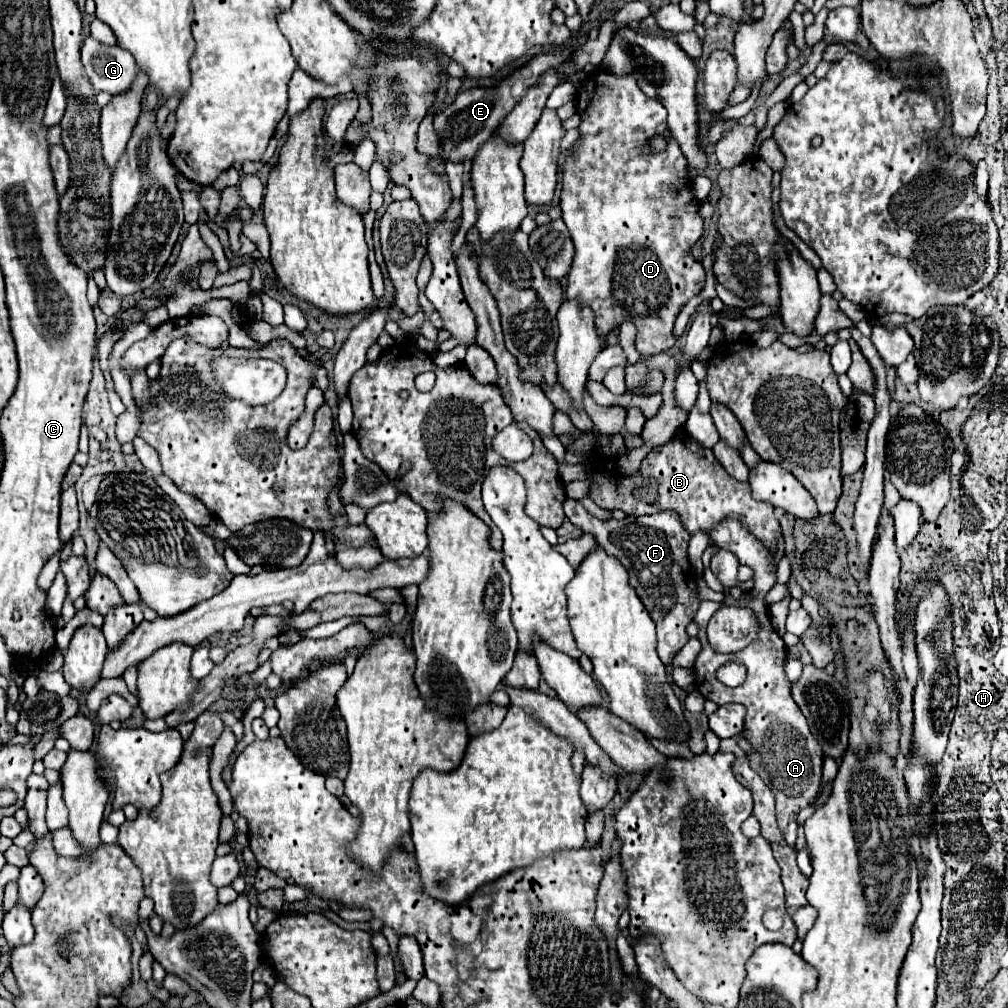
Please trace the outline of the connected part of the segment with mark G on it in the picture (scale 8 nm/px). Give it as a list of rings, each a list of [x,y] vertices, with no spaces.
[[[91,35],[81,45],[81,61],[85,73],[97,91],[119,95],[135,81],[139,71],[133,55],[119,45],[105,45]]]

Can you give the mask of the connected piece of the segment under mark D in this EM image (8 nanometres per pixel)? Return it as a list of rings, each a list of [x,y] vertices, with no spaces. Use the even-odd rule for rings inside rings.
[[[599,65],[591,73],[587,73],[585,79],[581,81],[581,85],[577,87],[575,103],[577,103],[577,115],[581,117],[579,139],[573,143],[573,147],[569,149],[569,157],[565,159],[565,165],[563,165],[563,189],[561,189],[563,221],[565,221],[565,225],[567,225],[567,229],[569,229],[571,237],[573,237],[573,243],[575,243],[575,257],[573,257],[573,265],[571,265],[571,271],[569,271],[569,277],[567,277],[565,297],[567,299],[579,299],[581,303],[589,305],[595,311],[595,327],[597,327],[599,335],[607,335],[617,325],[621,325],[625,319],[631,319],[637,325],[637,339],[635,339],[637,351],[641,353],[641,357],[651,357],[651,355],[663,353],[663,351],[667,351],[667,349],[671,349],[675,345],[673,323],[675,323],[681,307],[691,297],[699,295],[699,291],[703,289],[703,283],[705,283],[705,269],[691,255],[691,247],[703,235],[703,217],[699,215],[701,201],[693,193],[693,179],[687,175],[687,161],[685,161],[677,141],[671,137],[671,133],[667,129],[667,109],[657,99],[649,99],[639,89],[635,77],[631,77],[631,75],[617,77],[609,69],[603,69],[603,65]],[[657,135],[663,135],[667,139],[667,147],[663,151],[653,151],[653,149],[643,151],[643,147]]]

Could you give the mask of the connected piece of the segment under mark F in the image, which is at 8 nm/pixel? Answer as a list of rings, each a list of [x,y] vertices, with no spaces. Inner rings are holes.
[[[565,499],[563,509],[575,527],[581,527],[585,533],[593,533],[597,543],[623,563],[631,577],[631,585],[635,587],[639,599],[647,605],[647,611],[657,625],[659,657],[665,665],[671,665],[677,651],[689,641],[685,629],[699,609],[695,571],[687,559],[687,545],[691,535],[687,533],[679,515],[673,511],[657,511],[649,517],[599,521],[591,517],[591,513],[585,511],[585,507],[575,499]]]

